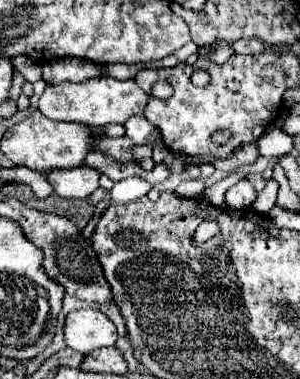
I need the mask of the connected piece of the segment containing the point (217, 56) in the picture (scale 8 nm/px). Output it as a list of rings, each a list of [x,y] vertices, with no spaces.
[[[215,41],[213,45],[215,45],[213,49],[209,49],[209,45],[199,47],[199,55],[207,57],[209,61],[219,63],[219,65],[225,63],[225,61],[231,57],[231,43],[229,43],[229,41]]]

